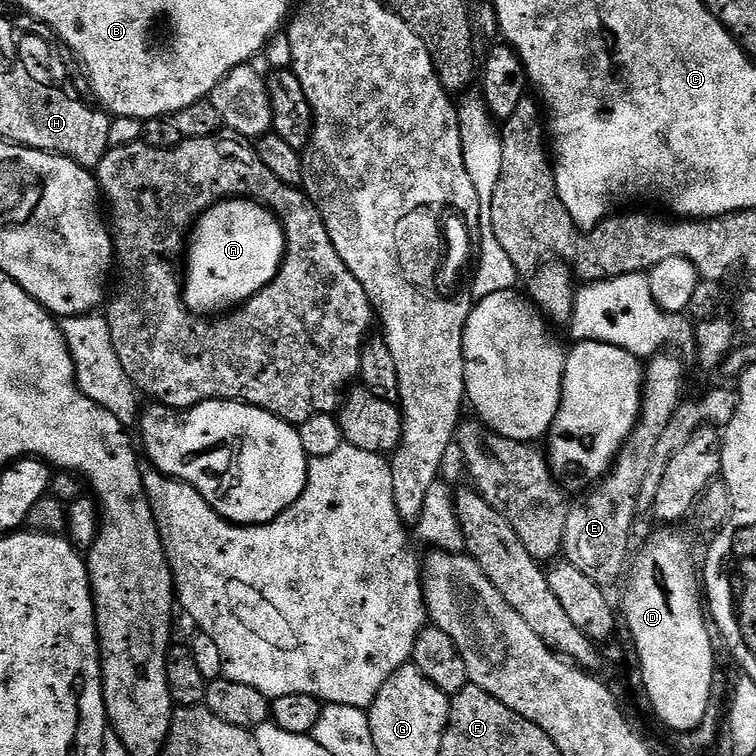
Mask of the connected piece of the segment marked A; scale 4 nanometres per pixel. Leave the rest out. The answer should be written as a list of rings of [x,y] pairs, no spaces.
[[[229,198],[208,208],[195,221],[186,244],[186,271],[182,276],[182,295],[189,312],[201,318],[235,310],[258,294],[278,274],[284,261],[284,227],[273,209],[257,204],[255,200]]]

